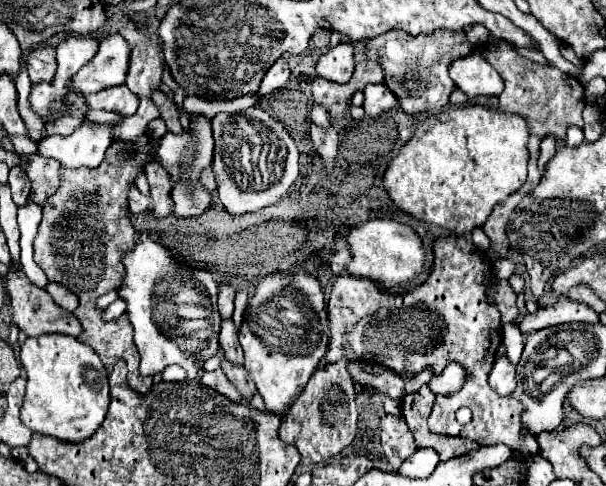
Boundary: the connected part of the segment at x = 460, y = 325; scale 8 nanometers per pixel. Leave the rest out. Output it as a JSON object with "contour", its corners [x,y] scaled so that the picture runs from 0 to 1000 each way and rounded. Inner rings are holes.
{"contour":[[[757,486],[721,490],[715,519],[718,539],[705,580],[672,605],[645,609],[625,601],[625,593],[609,576],[559,568],[543,613],[546,700],[536,741],[556,745],[563,733],[573,733],[576,741],[606,737],[668,774],[688,770],[705,753],[711,753],[718,770],[728,770],[734,749],[751,741],[771,761],[774,774],[754,811],[719,813],[705,866],[708,885],[718,893],[777,901],[797,918],[830,909],[866,938],[886,934],[886,909],[880,897],[863,909],[856,905],[856,852],[863,835],[850,819],[820,815],[804,790],[817,720],[827,708],[823,642],[797,605],[814,572],[804,527],[787,514],[774,490]],[[761,835],[771,835],[781,848],[781,860],[771,877],[757,877],[751,864],[751,848]]]}

